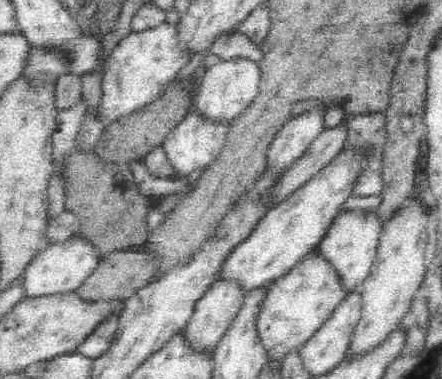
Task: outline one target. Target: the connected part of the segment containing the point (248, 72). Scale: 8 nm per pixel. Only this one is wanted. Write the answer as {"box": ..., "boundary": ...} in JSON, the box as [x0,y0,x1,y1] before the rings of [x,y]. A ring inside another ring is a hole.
{"box":[197,57,261,119],"boundary":[[[232,57],[210,66],[202,79],[197,94],[197,109],[212,119],[236,118],[258,95],[261,86],[261,67],[259,62],[249,57]]]}

